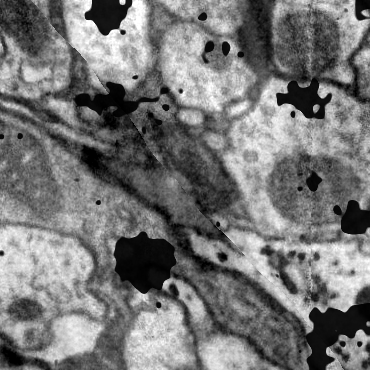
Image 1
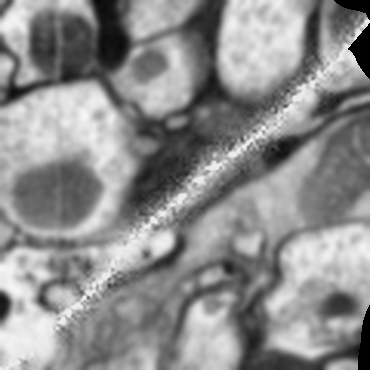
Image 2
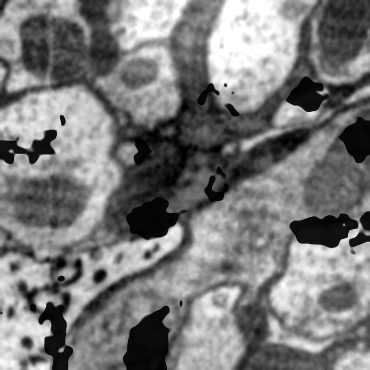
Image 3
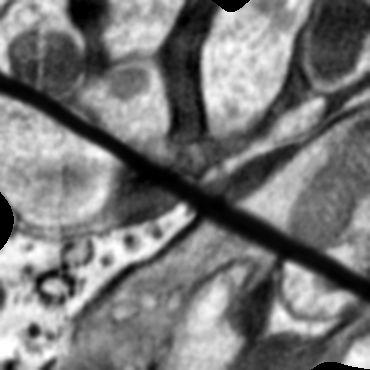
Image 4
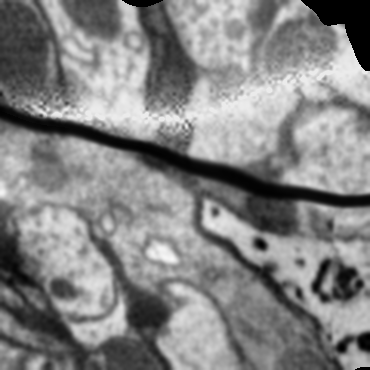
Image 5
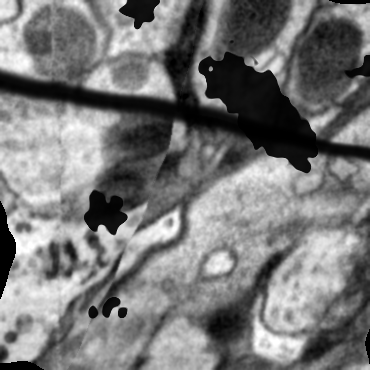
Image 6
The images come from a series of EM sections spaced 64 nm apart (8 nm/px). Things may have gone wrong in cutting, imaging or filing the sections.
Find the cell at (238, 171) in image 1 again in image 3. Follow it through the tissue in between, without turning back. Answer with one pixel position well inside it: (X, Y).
(45, 166)

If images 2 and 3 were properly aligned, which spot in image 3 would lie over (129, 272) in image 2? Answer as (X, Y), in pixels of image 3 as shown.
(139, 267)

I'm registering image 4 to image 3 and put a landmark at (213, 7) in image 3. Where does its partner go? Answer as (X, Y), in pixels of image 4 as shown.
(206, 20)

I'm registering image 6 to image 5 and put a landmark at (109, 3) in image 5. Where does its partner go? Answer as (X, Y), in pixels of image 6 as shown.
(236, 21)

